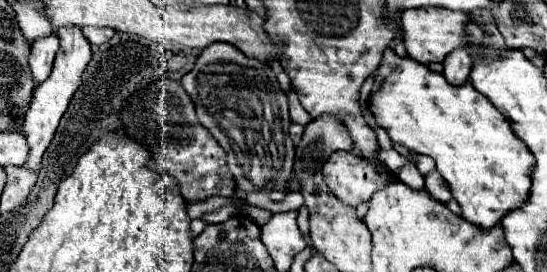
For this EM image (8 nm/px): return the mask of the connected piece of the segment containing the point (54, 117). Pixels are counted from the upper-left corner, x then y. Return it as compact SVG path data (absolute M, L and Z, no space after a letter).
M58 27L56 35L60 39L60 49L56 53L52 75L34 89L30 107L24 113L24 123L22 123L22 133L24 133L24 137L28 141L28 147L30 147L30 155L28 155L26 167L34 169L34 171L40 169L42 155L44 155L46 147L50 145L50 141L54 137L54 131L56 131L64 111L68 109L68 103L70 103L72 95L76 93L76 89L82 83L82 73L84 73L86 65L92 59L92 47L90 47L88 39L84 39L84 33L82 33L80 27Z

